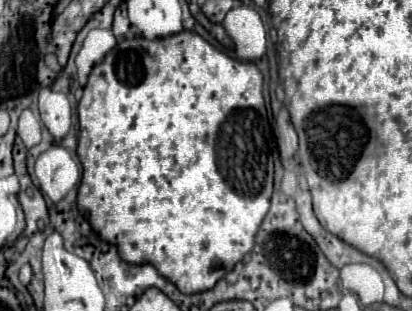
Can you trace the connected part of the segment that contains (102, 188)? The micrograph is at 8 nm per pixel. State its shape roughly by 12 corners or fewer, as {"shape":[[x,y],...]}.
{"shape":[[124,39],[78,103],[78,211],[182,293],[254,247],[262,73]]}

